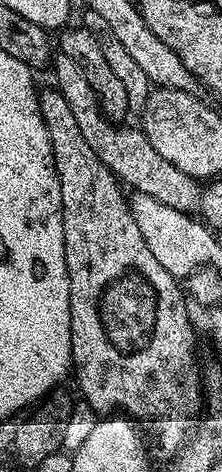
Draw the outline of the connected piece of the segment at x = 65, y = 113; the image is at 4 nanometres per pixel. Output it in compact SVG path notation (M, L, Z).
M50 89L50 91L42 90L37 96L37 104L41 110L41 116L43 117L43 125L47 129L47 137L51 141L51 153L55 157L55 169L57 170L59 189L61 190L61 196L63 197L63 237L65 238L65 256L67 257L67 273L69 274L69 300L71 301L72 370L75 372L75 375L77 371L77 383L81 386L82 397L80 398L83 400L83 403L95 411L98 416L109 417L114 413L120 413L122 416L136 421L146 432L149 430L155 438L161 439L162 445L169 450L169 453L176 452L177 448L186 442L187 436L190 434L189 418L191 418L192 415L194 415L194 417L200 416L203 411L203 375L199 370L199 363L197 367L197 339L193 336L193 323L189 320L190 304L187 302L186 292L183 290L182 284L176 279L176 277L171 273L167 273L167 269L163 269L163 265L159 265L158 259L155 258L155 253L151 253L151 249L147 249L147 241L143 241L143 233L139 233L139 225L135 225L135 217L129 211L129 199L127 198L127 195L124 195L126 192L123 190L122 184L119 182L117 176L111 173L111 169L107 169L107 165L103 165L103 161L99 161L99 157L95 157L95 152L91 149L91 145L87 145L87 140L83 138L83 132L80 131L79 125L75 122L75 116L71 113L71 105L67 105L67 97L63 97L63 93L56 89Z

